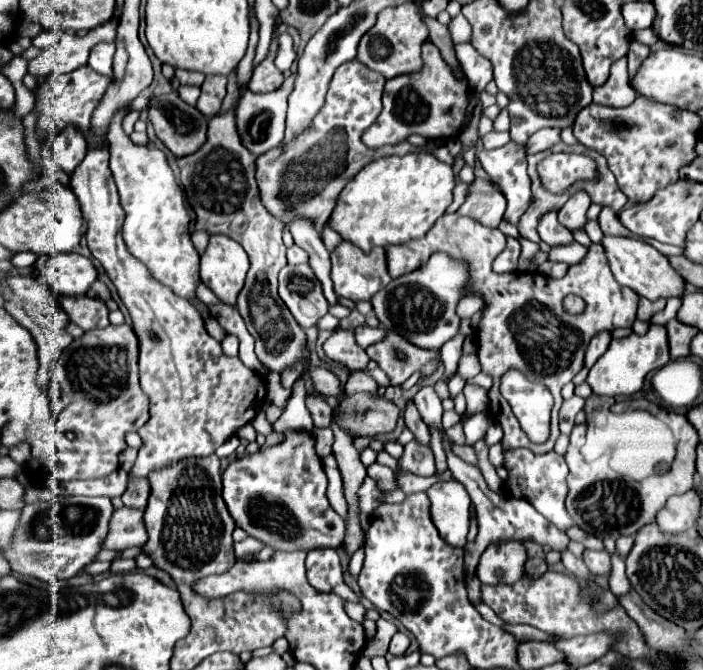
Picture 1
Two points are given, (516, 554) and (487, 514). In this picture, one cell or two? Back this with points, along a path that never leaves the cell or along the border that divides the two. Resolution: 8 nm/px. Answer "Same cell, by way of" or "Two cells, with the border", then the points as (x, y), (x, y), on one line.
Two cells, with the border (476, 575), (479, 558), (481, 557), (481, 554), (490, 545), (508, 541), (519, 541), (523, 543)

